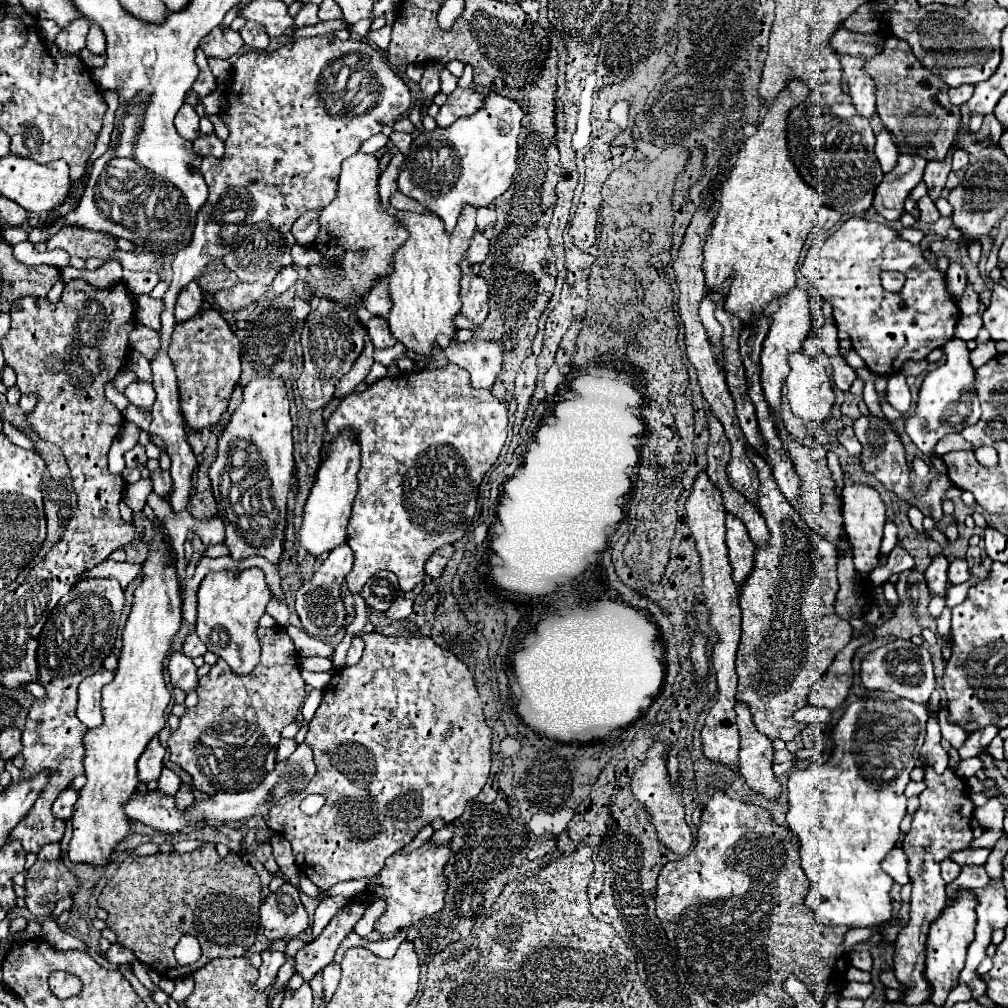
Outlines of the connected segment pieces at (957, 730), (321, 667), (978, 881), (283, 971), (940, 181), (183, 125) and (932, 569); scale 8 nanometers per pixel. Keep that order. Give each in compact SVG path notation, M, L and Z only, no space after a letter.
M941 708L938 713L942 737L949 741L953 748L959 750L964 744L968 734L962 727L949 723L948 715L949 713L946 708Z
M301 657L299 661L307 671L329 671L329 669L333 669L331 659L325 659L325 657Z
M963 865L961 869L961 875L957 877L955 883L949 883L947 885L947 895L949 899L955 895L957 889L965 889L965 887L985 887L987 883L987 871L983 865Z
M287 959L287 963L279 969L279 975L277 975L277 981L275 981L275 987L269 991L269 1005L271 1005L271 1001L273 1001L273 995L275 993L279 993L283 987L285 987L285 983L291 979L291 975L293 975L295 971L293 971L293 965L291 965L291 961Z
M957 145L949 147L949 153L947 153L945 159L941 159L941 161L929 161L927 167L925 167L923 181L927 183L927 187L929 187L929 197L931 197L933 201L941 195L941 189L945 187L947 175L951 173L951 157L953 157L955 151L957 151Z
M183 105L175 117L175 127L177 131L189 139L189 141L195 141L199 137L199 115L197 111L191 107L191 105Z
M935 555L929 563L929 567L925 569L925 583L927 587L933 591L933 593L939 593L939 595L945 595L945 589L947 589L947 567L949 567L949 561L945 555Z

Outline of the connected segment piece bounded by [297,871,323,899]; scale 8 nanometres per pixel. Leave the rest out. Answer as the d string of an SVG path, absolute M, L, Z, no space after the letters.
M299 871L297 875L299 875L299 889L301 889L303 893L307 893L309 897L317 897L317 899L323 899L323 895L319 893L319 889L317 889L317 887L315 887L315 885L313 885L313 883L311 883L311 881L309 881L309 879L307 879L307 877L301 873L301 871Z

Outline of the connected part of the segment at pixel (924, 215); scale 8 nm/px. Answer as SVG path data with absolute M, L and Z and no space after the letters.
M921 197L919 201L917 201L917 205L919 205L919 209L921 209L921 221L923 223L935 223L941 215L939 215L939 211L937 211L937 207L933 205L933 201L929 199L929 197Z

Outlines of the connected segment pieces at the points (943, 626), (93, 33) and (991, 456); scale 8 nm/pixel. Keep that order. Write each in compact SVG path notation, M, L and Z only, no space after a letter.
M945 607L943 613L939 615L939 619L937 619L937 631L943 637L945 647L947 647L947 641L951 639L951 609L949 607Z
M91 23L91 29L89 29L89 35L87 35L87 49L91 53L103 53L105 49L105 37L103 37L103 31Z
M990 446L980 447L975 450L978 462L985 467L992 467L998 463L998 455L995 449Z

